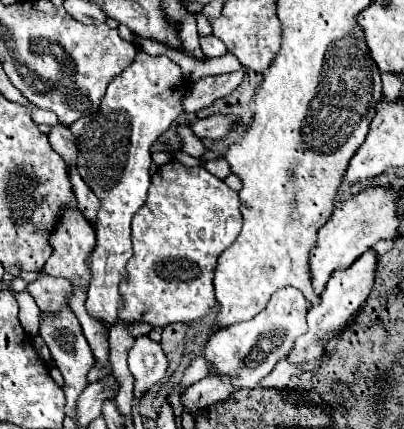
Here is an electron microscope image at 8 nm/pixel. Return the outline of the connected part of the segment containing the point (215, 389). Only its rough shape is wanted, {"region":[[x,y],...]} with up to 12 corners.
{"region":[[208,375],[188,387],[182,405],[192,413],[226,401],[234,387]]}

